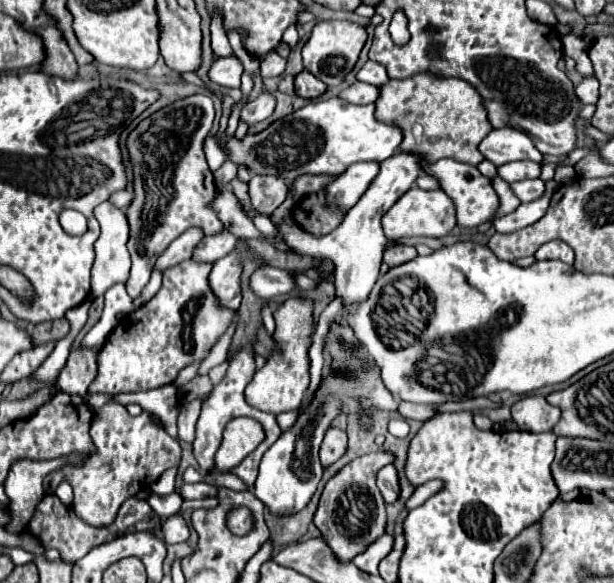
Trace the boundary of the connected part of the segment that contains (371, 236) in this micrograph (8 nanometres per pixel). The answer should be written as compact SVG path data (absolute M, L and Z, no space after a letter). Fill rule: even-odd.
M397 153L393 157L389 157L387 161L381 163L381 171L375 177L375 181L369 185L369 189L361 195L361 199L357 201L357 205L353 205L341 225L337 229L333 229L331 233L323 235L323 237L313 237L307 233L299 233L297 225L285 225L281 221L281 233L287 235L287 243L291 243L291 247L297 253L307 253L313 255L317 259L321 257L329 257L335 263L335 297L343 301L341 305L341 315L345 313L345 309L349 305L357 305L361 301L367 301L377 277L379 277L379 267L381 267L381 259L383 259L383 251L387 249L389 243L395 245L412 245L425 244L433 250L440 249L444 243L437 238L429 237L409 237L400 239L387 239L383 229L381 229L381 217L383 213L405 193L413 187L417 175L421 171L419 165L419 157L415 155L407 155L407 153Z

